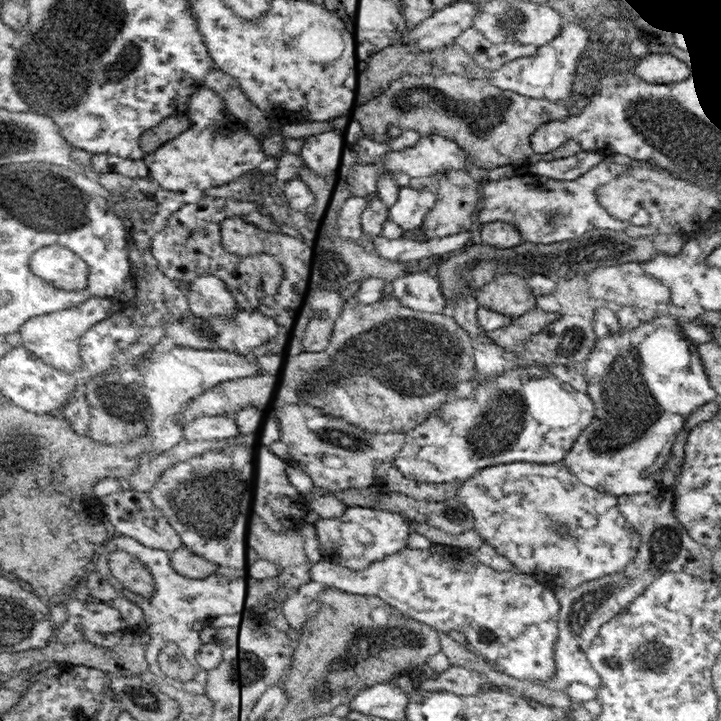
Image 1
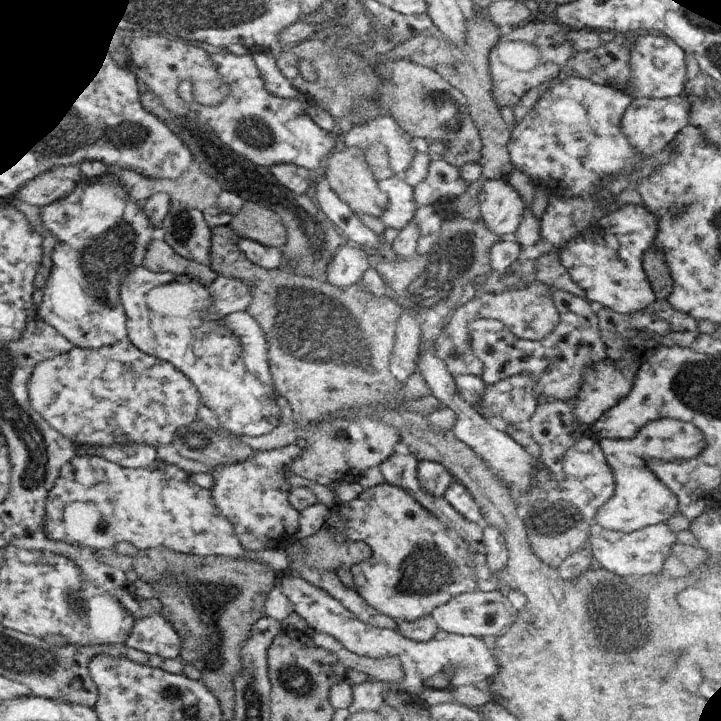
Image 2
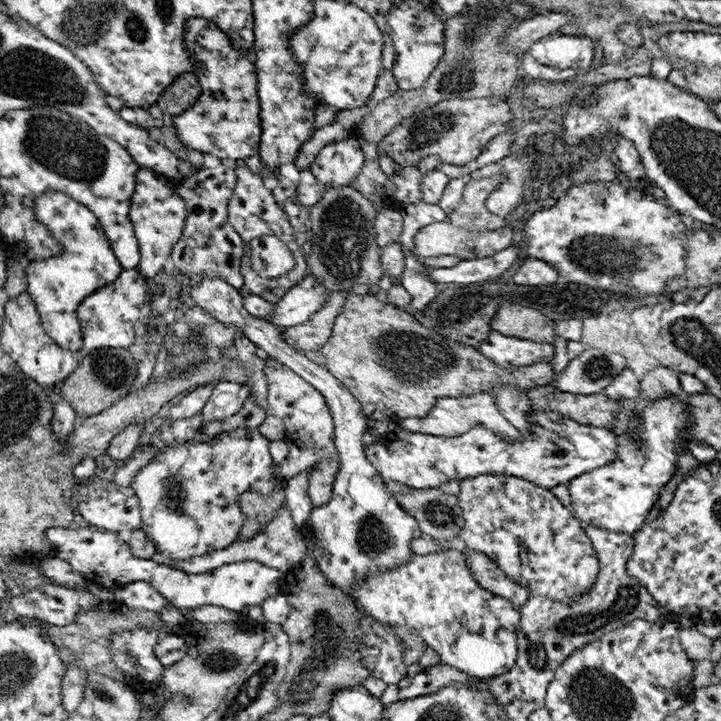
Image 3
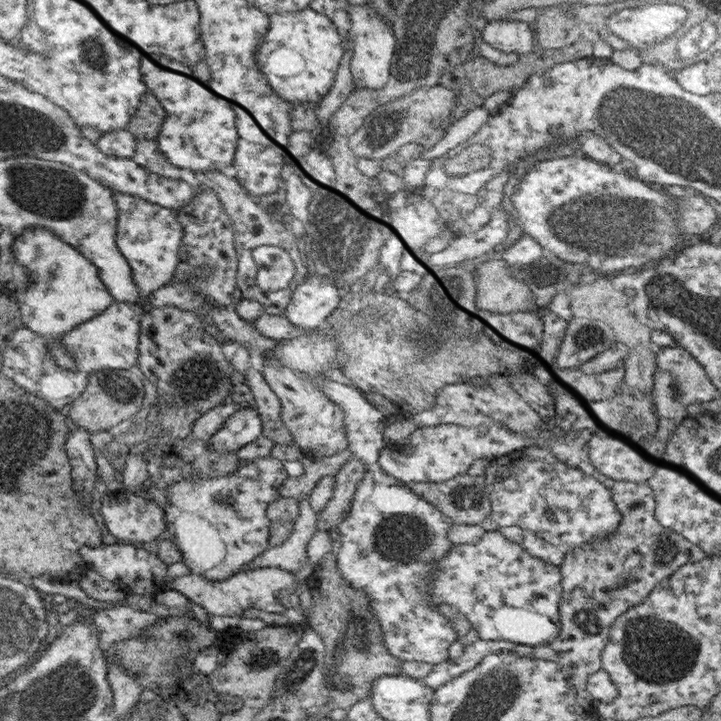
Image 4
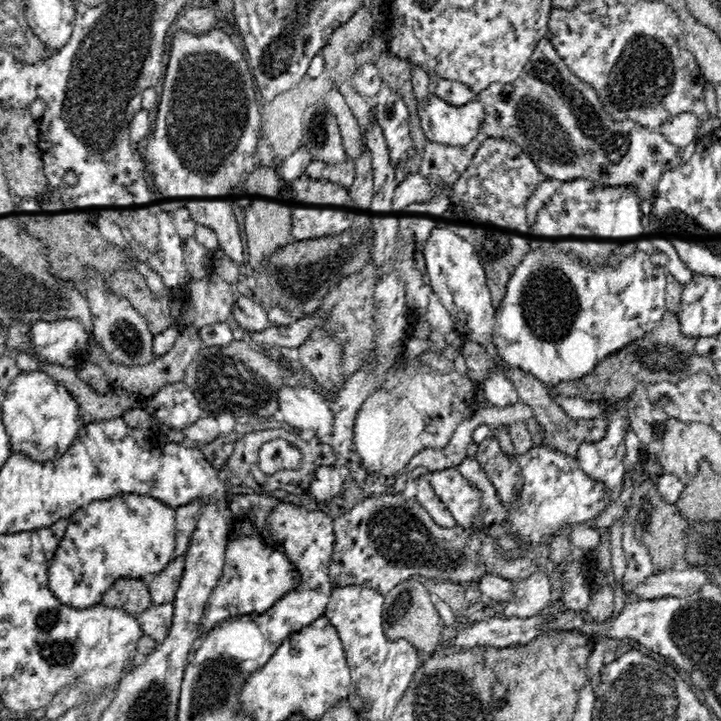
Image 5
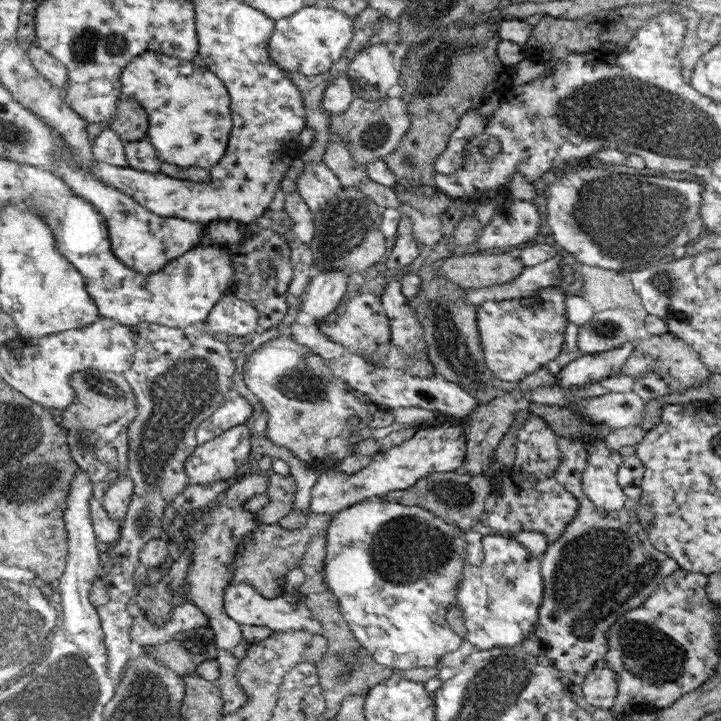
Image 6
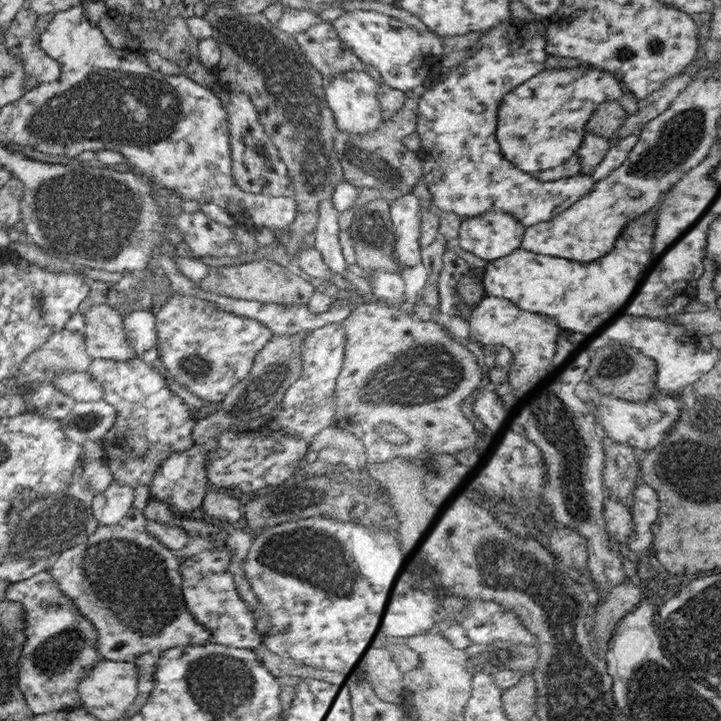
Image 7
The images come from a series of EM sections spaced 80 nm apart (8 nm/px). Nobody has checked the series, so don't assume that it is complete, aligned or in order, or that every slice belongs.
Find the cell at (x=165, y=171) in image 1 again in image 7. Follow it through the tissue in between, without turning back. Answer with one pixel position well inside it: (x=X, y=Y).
(x=541, y=121)

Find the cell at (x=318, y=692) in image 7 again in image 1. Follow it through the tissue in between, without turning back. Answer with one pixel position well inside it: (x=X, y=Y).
(x=387, y=702)

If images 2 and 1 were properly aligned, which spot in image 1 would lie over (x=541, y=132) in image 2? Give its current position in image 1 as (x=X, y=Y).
(x=334, y=73)

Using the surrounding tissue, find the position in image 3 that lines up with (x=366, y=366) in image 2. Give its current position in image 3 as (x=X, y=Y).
(x=345, y=352)

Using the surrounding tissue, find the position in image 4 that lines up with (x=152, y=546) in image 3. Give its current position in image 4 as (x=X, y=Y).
(x=181, y=557)

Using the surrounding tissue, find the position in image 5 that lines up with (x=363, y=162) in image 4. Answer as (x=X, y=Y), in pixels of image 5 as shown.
(x=152, y=352)

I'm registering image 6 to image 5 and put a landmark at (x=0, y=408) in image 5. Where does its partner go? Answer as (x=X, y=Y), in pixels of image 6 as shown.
(x=315, y=4)

